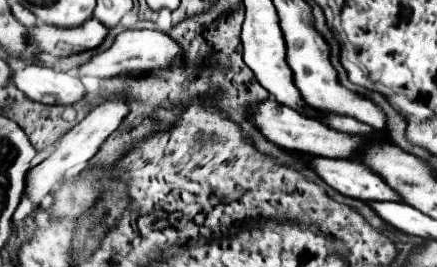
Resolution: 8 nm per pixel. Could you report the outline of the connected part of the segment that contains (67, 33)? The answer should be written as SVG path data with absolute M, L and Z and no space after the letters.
M92 17L90 21L86 21L76 29L40 25L32 33L32 41L42 53L50 53L54 57L68 57L74 53L96 49L98 45L104 43L108 31L110 31L108 27L100 25L100 21Z

